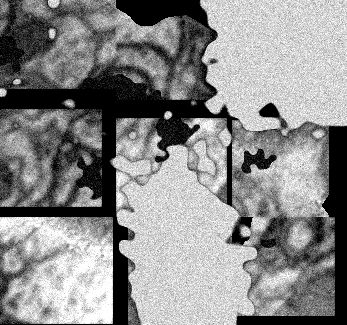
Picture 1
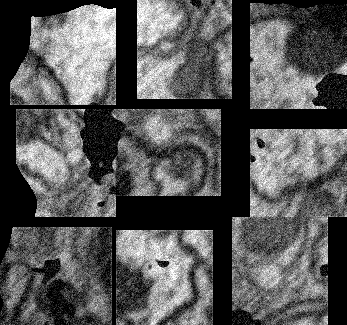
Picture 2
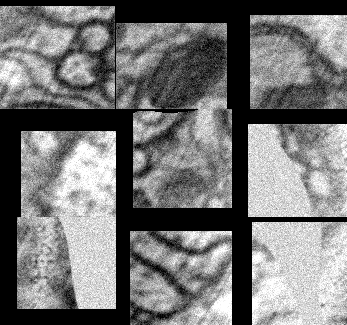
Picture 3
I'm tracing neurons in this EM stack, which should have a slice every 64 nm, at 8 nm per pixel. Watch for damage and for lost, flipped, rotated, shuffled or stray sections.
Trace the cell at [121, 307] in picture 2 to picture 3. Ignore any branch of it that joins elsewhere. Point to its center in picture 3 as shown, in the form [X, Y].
[207, 88]

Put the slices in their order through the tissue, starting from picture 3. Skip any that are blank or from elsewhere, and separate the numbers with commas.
3, 1, 2

